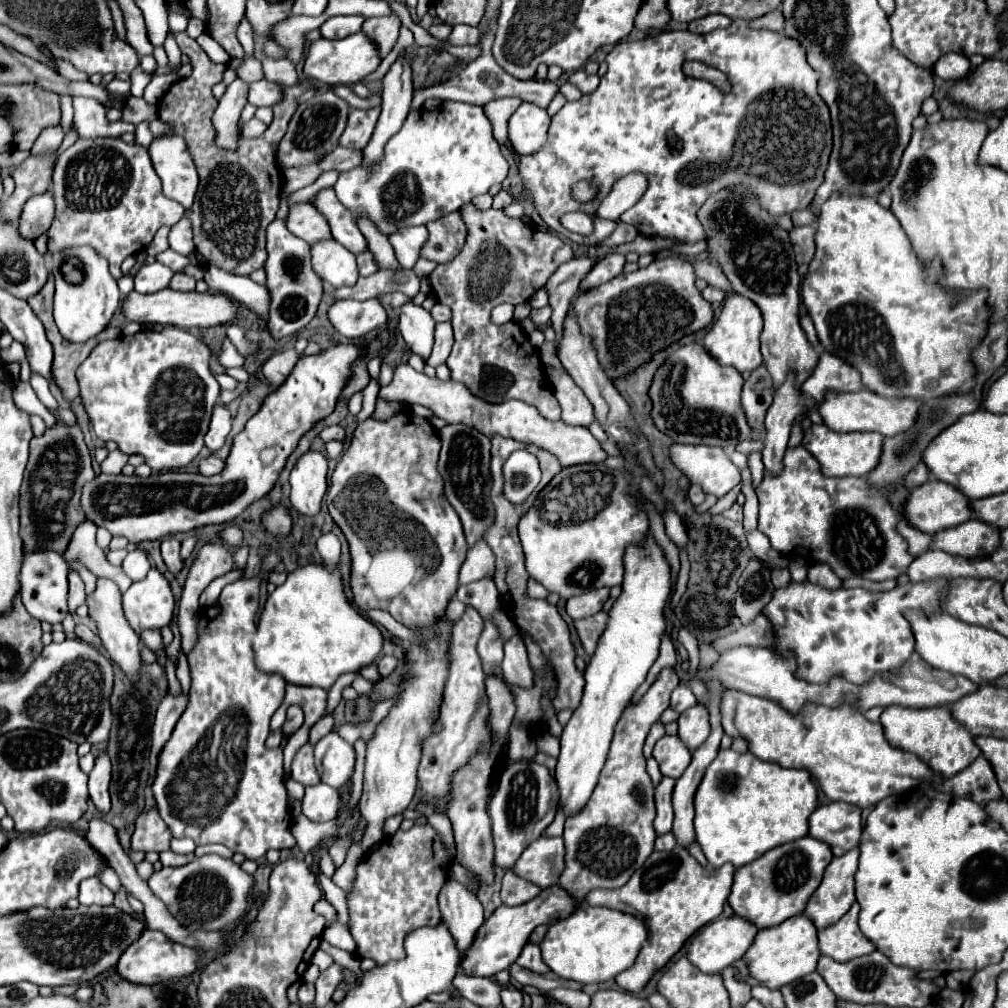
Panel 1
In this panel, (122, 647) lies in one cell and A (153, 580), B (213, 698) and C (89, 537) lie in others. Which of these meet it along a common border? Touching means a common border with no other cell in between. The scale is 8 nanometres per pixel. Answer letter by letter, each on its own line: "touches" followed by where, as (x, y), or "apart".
A: touches (126, 618)
B: apart
C: touches (113, 582)

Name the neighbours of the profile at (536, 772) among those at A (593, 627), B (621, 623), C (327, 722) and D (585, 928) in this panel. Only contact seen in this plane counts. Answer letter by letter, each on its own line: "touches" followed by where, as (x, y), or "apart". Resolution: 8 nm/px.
A: apart
B: touches (558, 790)
C: apart
D: apart

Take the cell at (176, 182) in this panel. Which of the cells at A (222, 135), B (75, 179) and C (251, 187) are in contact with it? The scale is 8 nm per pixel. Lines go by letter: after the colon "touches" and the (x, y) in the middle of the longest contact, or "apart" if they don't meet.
A: apart
B: touches (160, 182)
C: touches (193, 164)

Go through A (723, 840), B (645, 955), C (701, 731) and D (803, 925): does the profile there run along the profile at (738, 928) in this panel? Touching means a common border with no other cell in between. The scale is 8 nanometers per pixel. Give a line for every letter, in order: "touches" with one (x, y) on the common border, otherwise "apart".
A: apart
B: touches (702, 928)
C: apart
D: touches (747, 949)

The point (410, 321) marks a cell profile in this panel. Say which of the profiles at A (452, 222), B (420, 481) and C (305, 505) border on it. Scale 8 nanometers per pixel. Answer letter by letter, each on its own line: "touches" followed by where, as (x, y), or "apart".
A: apart
B: apart
C: apart

